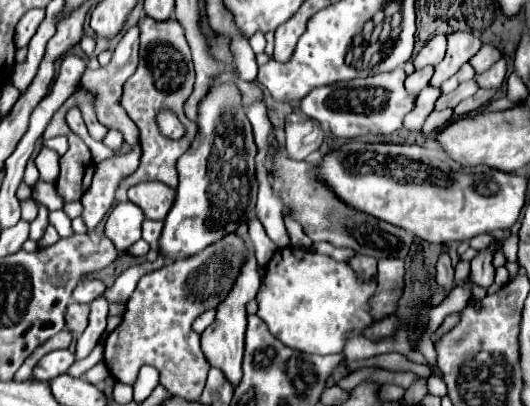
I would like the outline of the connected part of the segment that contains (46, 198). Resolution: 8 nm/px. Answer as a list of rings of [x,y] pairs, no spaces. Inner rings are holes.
[[[36,181],[36,185],[32,187],[32,199],[38,201],[40,205],[46,205],[48,211],[62,209],[64,205],[64,201],[58,201],[58,193],[54,193],[54,185],[44,181]]]

